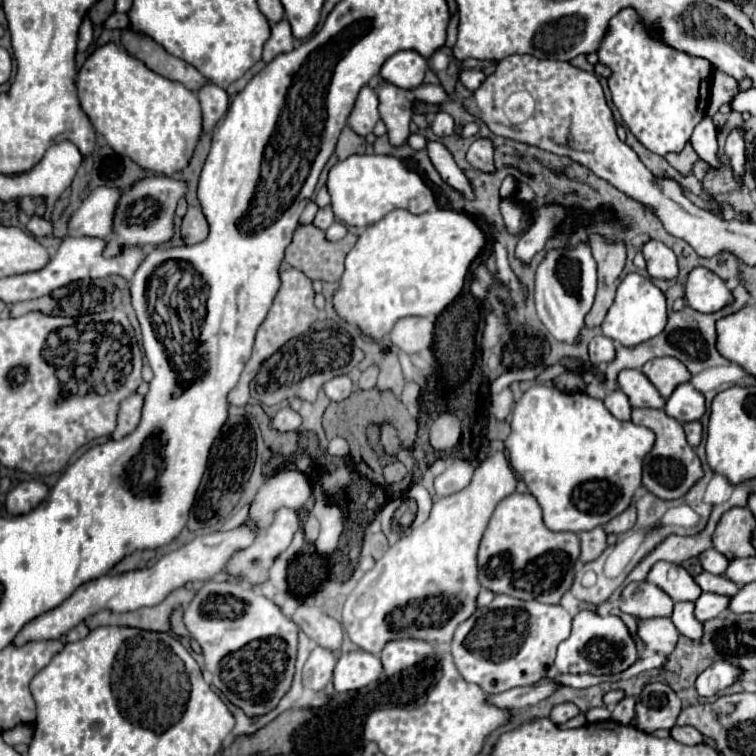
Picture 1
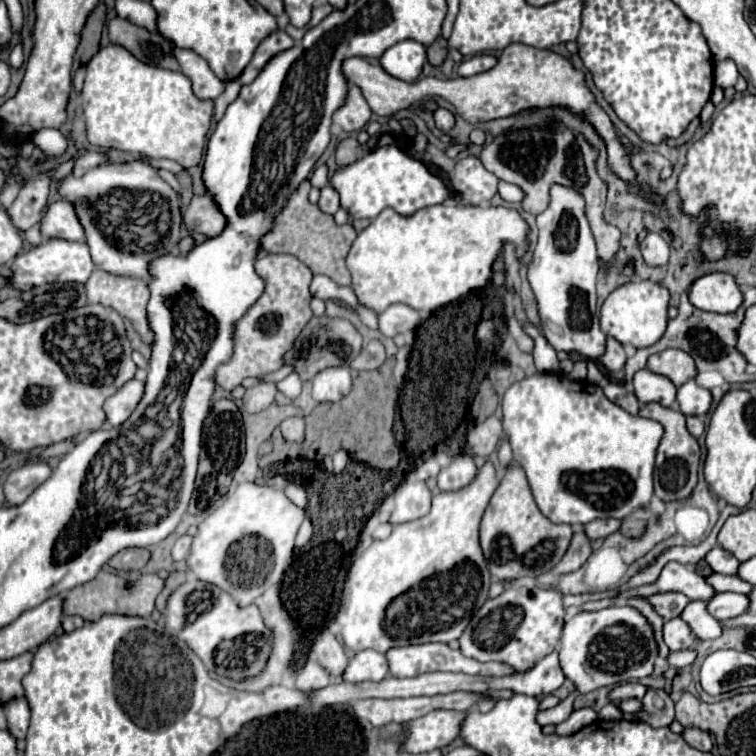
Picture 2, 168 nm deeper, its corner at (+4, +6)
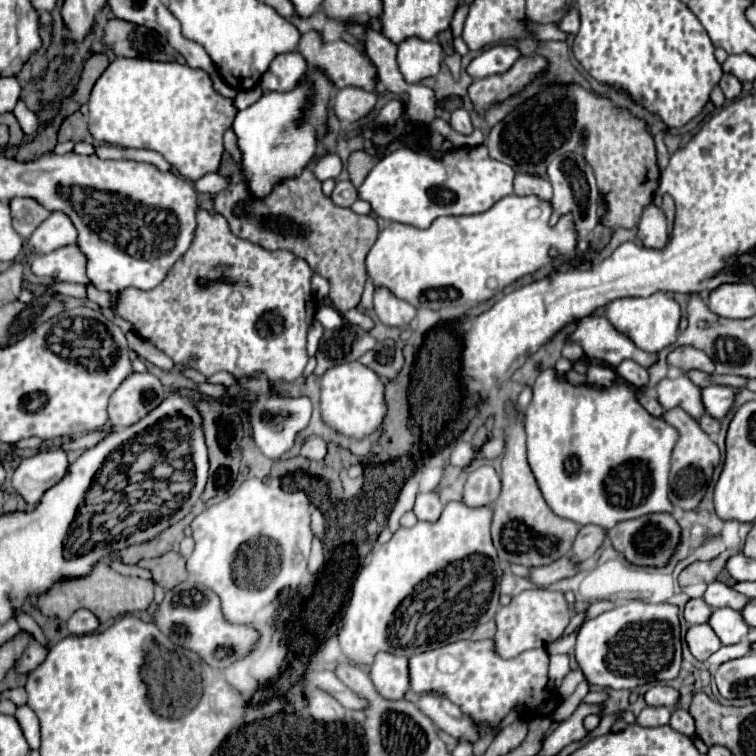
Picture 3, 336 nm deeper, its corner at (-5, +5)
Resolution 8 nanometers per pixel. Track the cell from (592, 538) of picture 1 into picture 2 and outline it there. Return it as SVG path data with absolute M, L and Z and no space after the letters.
M576 529L574 537L572 537L572 543L566 551L566 555L562 557L562 561L552 569L552 573L572 573L576 569L580 569L586 559L590 557L592 553L592 547L590 547L590 539L586 539L586 535L582 535L582 529Z

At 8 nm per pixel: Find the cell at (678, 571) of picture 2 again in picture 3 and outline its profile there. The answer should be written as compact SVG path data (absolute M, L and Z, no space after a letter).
M711 582L703 594L703 600L711 606L711 608L723 608L729 606L733 610L741 610L747 604L747 596L735 592L731 586L723 584L723 582Z

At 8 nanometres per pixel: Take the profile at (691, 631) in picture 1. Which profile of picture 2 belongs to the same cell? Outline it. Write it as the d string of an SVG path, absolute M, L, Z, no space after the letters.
M690 601L682 619L692 627L698 639L716 639L722 635L722 625L708 613L706 601Z

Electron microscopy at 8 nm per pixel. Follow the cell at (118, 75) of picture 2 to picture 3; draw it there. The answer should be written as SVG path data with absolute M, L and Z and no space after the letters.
M115 58L95 82L87 104L89 132L97 142L155 150L189 180L217 172L223 156L223 132L231 128L237 114L233 100L219 96L203 70L143 58Z

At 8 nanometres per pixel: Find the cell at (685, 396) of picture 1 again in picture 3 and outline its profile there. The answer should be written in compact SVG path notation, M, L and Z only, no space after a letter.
M707 386L701 390L703 396L703 406L705 412L717 420L721 420L729 408L733 406L733 398L735 398L735 390L727 388L727 386Z

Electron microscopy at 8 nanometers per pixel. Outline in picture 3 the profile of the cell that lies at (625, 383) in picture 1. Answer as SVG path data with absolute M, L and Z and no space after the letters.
M687 376L663 378L657 384L657 398L665 410L679 406L693 418L699 418L705 412L701 402L701 388L695 386Z

